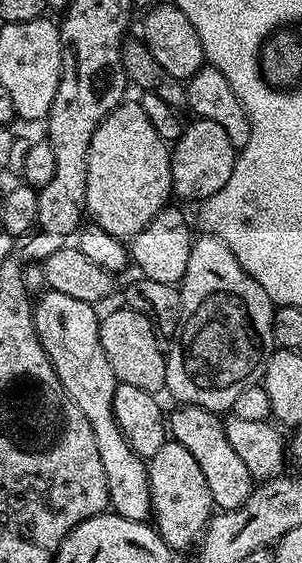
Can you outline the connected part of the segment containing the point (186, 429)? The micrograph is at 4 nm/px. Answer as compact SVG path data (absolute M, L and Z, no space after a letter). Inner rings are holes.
M180 405L177 411L167 416L166 426L171 438L180 443L198 461L198 469L202 469L202 477L206 477L206 489L210 489L213 504L220 511L237 511L252 496L254 480L250 469L238 458L238 452L230 446L226 437L224 419L217 412L207 411L201 407Z

